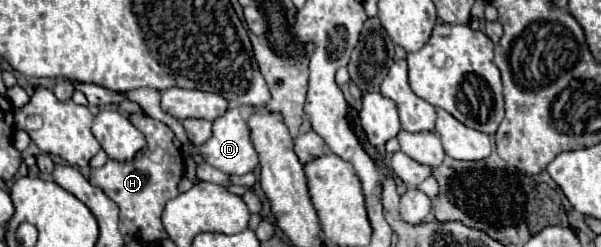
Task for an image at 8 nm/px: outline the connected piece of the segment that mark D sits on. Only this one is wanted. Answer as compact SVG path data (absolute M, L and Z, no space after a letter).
M239 108L227 110L213 122L213 136L199 146L199 154L207 164L229 176L247 174L257 168L259 156Z

